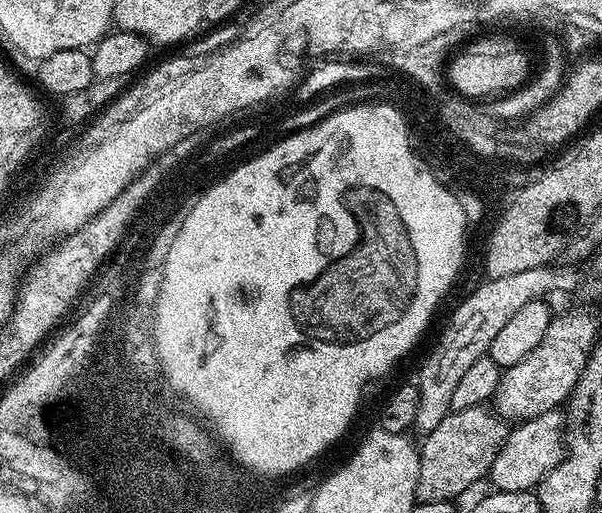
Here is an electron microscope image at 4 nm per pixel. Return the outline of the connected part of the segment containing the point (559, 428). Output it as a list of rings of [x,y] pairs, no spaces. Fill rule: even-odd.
[[[560,410],[548,411],[534,419],[518,422],[505,438],[504,445],[489,469],[487,478],[492,486],[497,491],[532,492],[544,475],[559,465],[565,453],[563,432],[566,427],[566,416]]]

